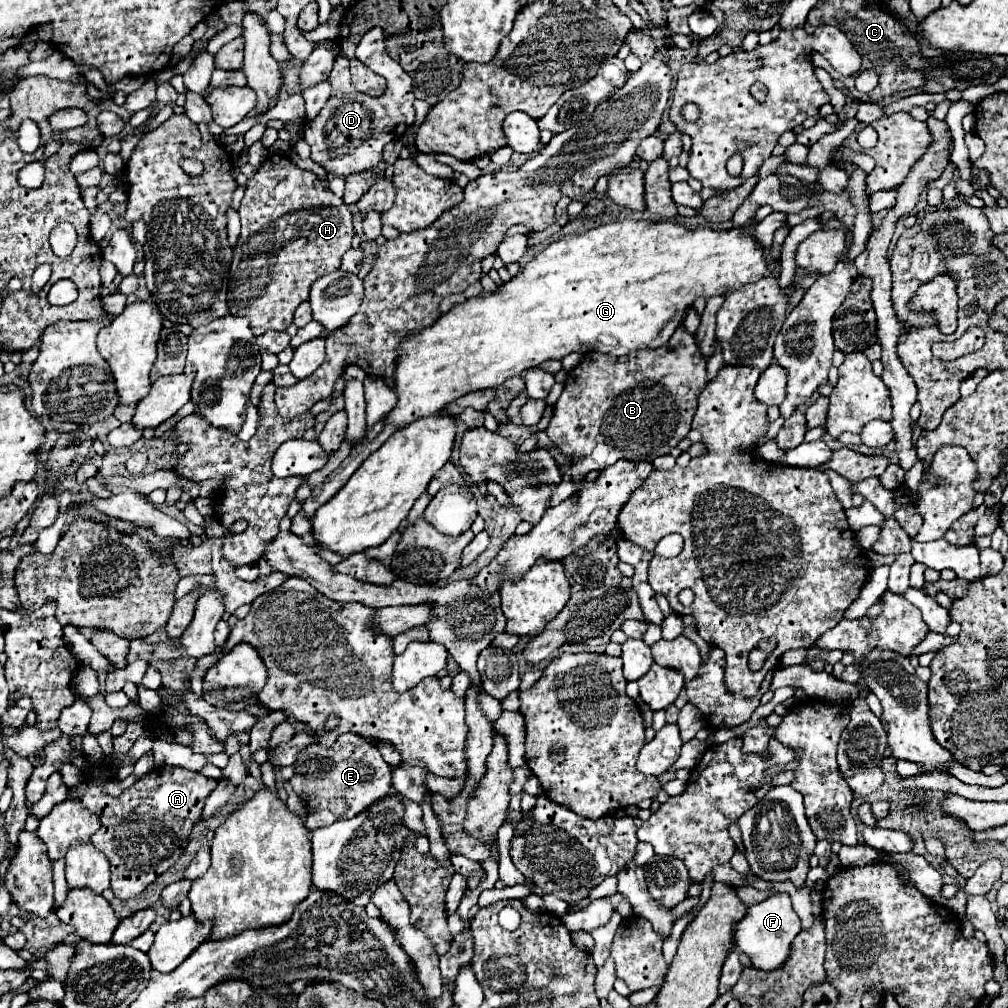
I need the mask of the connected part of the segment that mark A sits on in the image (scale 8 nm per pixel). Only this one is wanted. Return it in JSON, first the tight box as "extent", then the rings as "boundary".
{"extent":[82,765,216,901],"boundary":[[[166,765],[152,769],[138,783],[124,789],[122,795],[110,797],[102,793],[98,785],[92,785],[92,777],[106,777],[106,771],[84,773],[88,791],[82,797],[82,803],[102,821],[102,827],[90,841],[108,857],[112,871],[110,887],[118,899],[126,901],[142,893],[158,875],[168,871],[180,859],[186,839],[202,817],[204,803],[214,791],[216,781],[202,777],[196,771]]]}

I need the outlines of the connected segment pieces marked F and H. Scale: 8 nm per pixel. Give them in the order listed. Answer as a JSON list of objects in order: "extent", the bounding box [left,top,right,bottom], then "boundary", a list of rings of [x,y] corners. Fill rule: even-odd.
[{"extent":[736,893,800,971],"boundary":[[[776,893],[774,897],[748,907],[746,917],[736,927],[736,945],[742,953],[746,953],[754,967],[762,971],[776,971],[780,969],[786,959],[790,957],[792,941],[800,933],[800,917],[794,913],[790,895],[788,893]]]},{"extent":[228,155,354,337],"boundary":[[[270,155],[262,167],[256,171],[256,175],[248,181],[248,187],[246,187],[246,195],[240,203],[240,221],[242,221],[242,231],[240,231],[240,237],[236,241],[236,247],[234,247],[234,259],[232,259],[232,267],[230,267],[230,285],[228,285],[228,311],[230,315],[236,315],[236,317],[248,317],[250,319],[250,329],[252,333],[258,337],[262,335],[264,331],[268,329],[276,329],[276,331],[286,331],[288,325],[292,323],[292,317],[294,317],[294,311],[300,303],[308,301],[308,293],[310,293],[310,287],[312,283],[330,273],[330,271],[336,271],[340,267],[340,261],[342,261],[342,255],[352,247],[352,237],[354,237],[354,225],[352,225],[352,213],[348,211],[346,203],[336,197],[330,189],[328,189],[328,181],[320,181],[312,171],[302,171],[298,169],[288,157],[284,155]]]}]

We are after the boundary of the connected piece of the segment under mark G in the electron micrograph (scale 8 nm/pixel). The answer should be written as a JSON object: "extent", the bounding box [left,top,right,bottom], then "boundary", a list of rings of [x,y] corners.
{"extent":[386,219,766,425],"boundary":[[[624,219],[618,223],[608,223],[602,227],[596,227],[592,231],[586,231],[582,235],[564,235],[562,239],[550,243],[536,259],[532,259],[512,281],[504,283],[496,293],[484,293],[478,297],[468,299],[466,303],[454,305],[446,315],[442,315],[432,327],[422,329],[422,333],[404,339],[402,347],[398,347],[398,365],[394,371],[396,377],[396,395],[398,395],[398,405],[394,411],[388,413],[386,423],[394,425],[410,425],[412,421],[428,415],[436,415],[446,403],[452,403],[460,399],[466,393],[480,391],[480,389],[496,389],[502,385],[506,379],[520,375],[526,369],[538,367],[540,363],[548,359],[562,359],[568,353],[590,353],[590,351],[600,351],[612,357],[622,357],[628,355],[634,349],[656,349],[668,343],[668,339],[674,335],[674,331],[680,327],[680,317],[684,319],[688,309],[694,305],[698,297],[716,297],[716,295],[726,295],[728,291],[736,291],[748,283],[756,283],[766,275],[766,257],[764,257],[764,247],[754,239],[750,233],[742,233],[740,229],[688,229],[680,223],[670,223],[670,221],[634,221],[634,219]]]}

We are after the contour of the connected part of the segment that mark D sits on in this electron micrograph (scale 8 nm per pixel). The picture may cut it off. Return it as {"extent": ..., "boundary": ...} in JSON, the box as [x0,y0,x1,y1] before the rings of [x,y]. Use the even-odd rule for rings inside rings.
{"extent":[304,27,414,175],"boundary":[[[372,27],[356,47],[356,57],[370,67],[374,73],[382,75],[388,89],[382,97],[366,97],[356,91],[350,83],[348,59],[344,55],[336,57],[334,69],[330,73],[332,95],[316,119],[306,121],[304,141],[310,145],[310,159],[322,165],[332,175],[354,175],[374,169],[382,161],[382,149],[386,143],[400,139],[406,129],[414,123],[414,91],[410,75],[388,55],[384,43],[382,27]]]}

